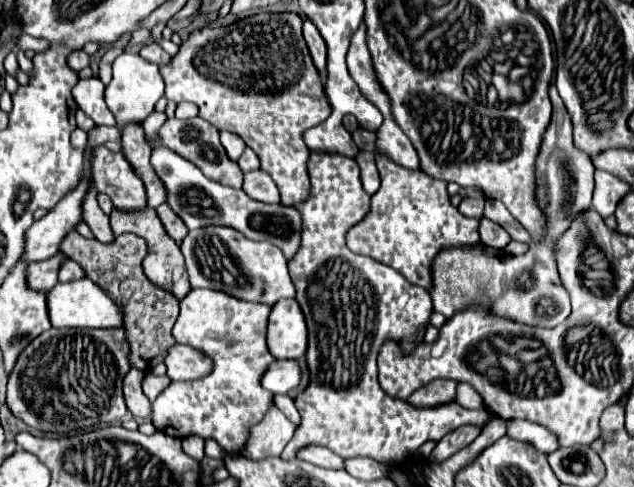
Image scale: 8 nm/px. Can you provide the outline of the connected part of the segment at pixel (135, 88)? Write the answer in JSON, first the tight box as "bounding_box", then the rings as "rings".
{"bounding_box":[105,54,163,126],"rings":[[[121,54],[113,62],[113,80],[105,90],[105,102],[109,110],[117,118],[117,126],[125,126],[129,122],[143,122],[155,108],[155,102],[163,96],[163,78],[159,74],[159,66],[147,62],[139,54]]]}

